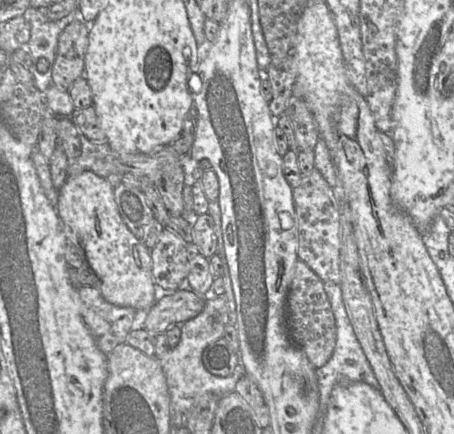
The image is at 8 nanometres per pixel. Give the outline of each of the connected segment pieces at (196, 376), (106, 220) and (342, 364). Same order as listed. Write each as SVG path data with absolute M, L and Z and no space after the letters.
M225 294L216 299L209 299L205 301L205 305L201 313L185 323L177 323L181 327L181 338L176 347L169 350L169 352L159 359L162 369L166 376L167 386L170 395L170 407L173 413L188 413L194 405L194 402L204 394L213 394L222 397L234 391L235 386L240 378L246 374L243 363L241 362L230 376L219 377L209 373L202 362L202 353L204 349L212 342L220 339L224 335L224 329L228 325L228 303Z
M84 171L67 178L59 190L57 214L68 238L94 276L94 286L103 298L116 306L149 310L156 302L152 257L123 222L114 197L114 189L102 178Z
M324 282L324 290L331 304L336 324L336 344L329 361L320 368L316 368L317 382L320 393L320 411L324 413L328 406L332 390L343 382L363 382L380 391L379 383L361 348L348 318L341 291L341 285Z

